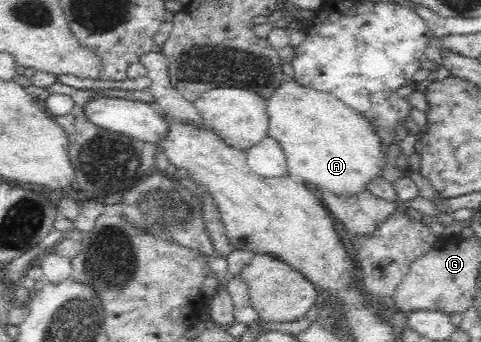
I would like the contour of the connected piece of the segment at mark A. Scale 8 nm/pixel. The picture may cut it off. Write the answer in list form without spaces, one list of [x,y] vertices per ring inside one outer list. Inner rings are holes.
[[[284,75],[281,84],[264,99],[267,114],[267,135],[272,137],[284,151],[288,174],[295,181],[311,183],[317,190],[328,189],[337,195],[349,195],[357,189],[366,189],[367,182],[384,174],[385,161],[379,152],[379,138],[369,122],[352,107],[341,102],[329,92],[305,86],[295,77]]]

